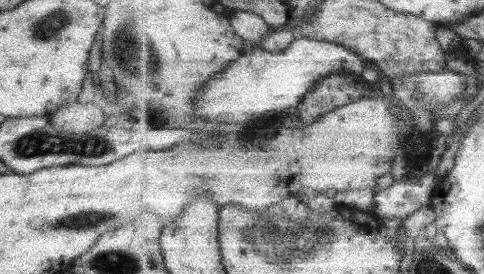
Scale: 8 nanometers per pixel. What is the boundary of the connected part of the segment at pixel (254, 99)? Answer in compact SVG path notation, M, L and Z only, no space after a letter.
M316 38L296 39L285 52L270 52L254 46L245 53L245 57L239 57L237 61L233 61L233 65L225 69L225 73L219 73L213 81L209 81L209 85L201 91L201 97L197 97L197 113L201 113L201 117L207 117L213 123L247 123L249 121L249 125L253 125L265 113L283 112L291 107L298 109L304 97L313 91L320 79L339 71L361 75L368 65L360 54L356 54L344 45Z

